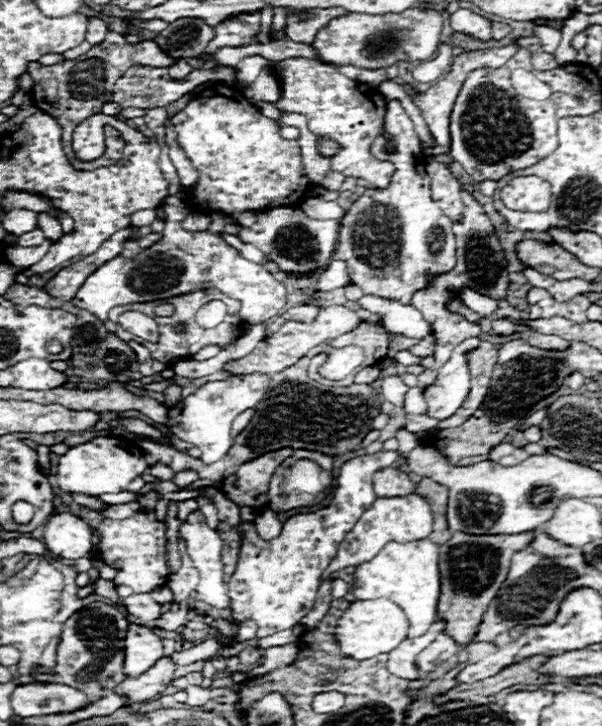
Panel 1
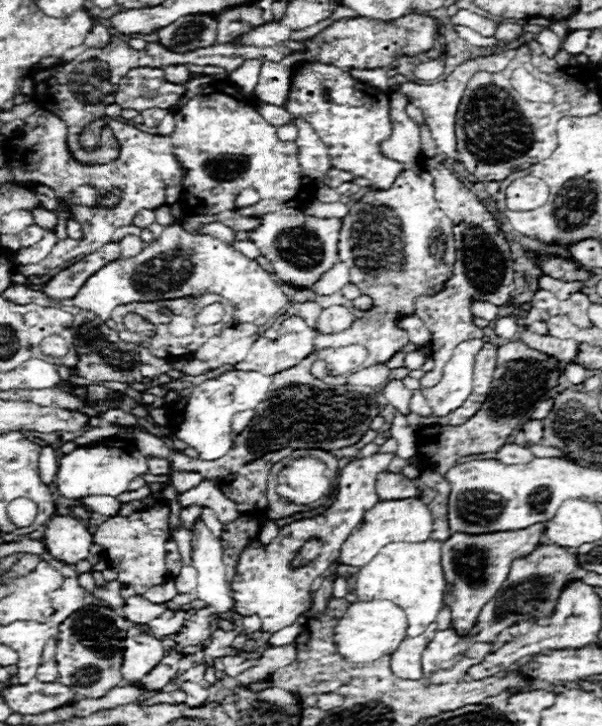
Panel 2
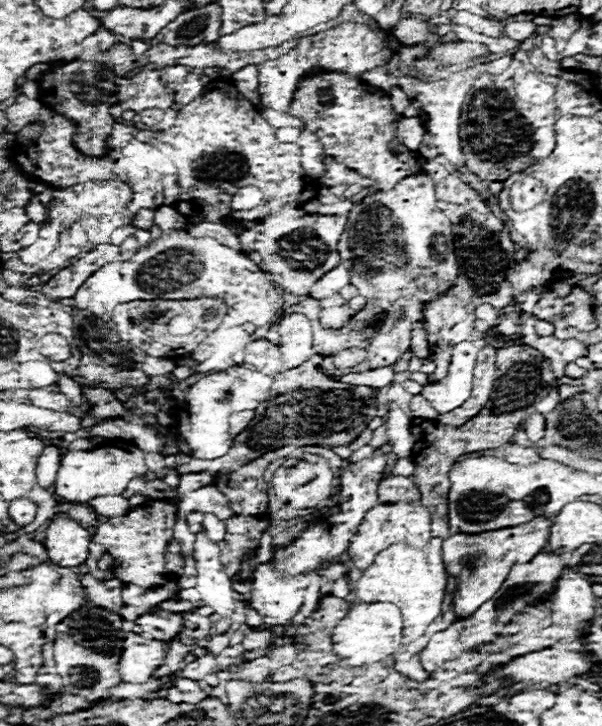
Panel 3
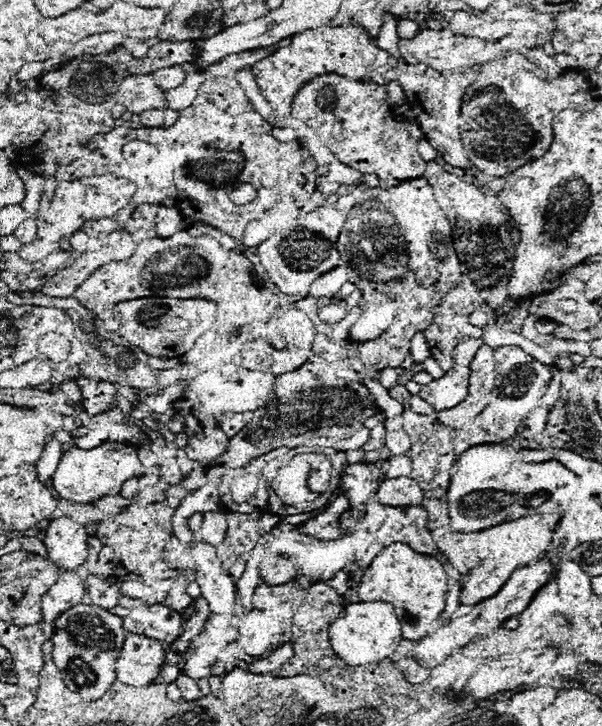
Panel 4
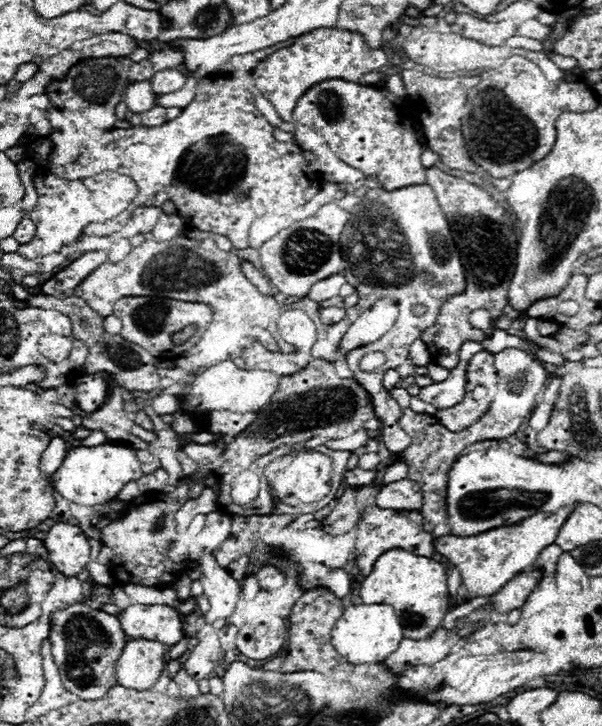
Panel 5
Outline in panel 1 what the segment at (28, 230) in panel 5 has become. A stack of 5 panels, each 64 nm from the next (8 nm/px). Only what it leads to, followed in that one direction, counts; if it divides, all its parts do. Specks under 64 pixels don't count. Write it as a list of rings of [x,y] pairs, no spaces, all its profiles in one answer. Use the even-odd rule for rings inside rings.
[[[40,228],[32,230],[32,234],[22,234],[22,236],[18,236],[18,244],[20,244],[20,246],[40,246],[44,240],[46,240],[46,238],[44,238],[44,232],[42,232]]]

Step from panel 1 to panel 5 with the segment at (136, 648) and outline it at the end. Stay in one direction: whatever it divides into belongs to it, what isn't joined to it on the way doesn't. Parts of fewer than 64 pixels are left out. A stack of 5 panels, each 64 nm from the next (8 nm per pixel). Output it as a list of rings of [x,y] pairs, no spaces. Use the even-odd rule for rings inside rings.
[[[144,638],[128,640],[116,662],[116,680],[124,688],[148,690],[164,670],[164,660],[164,644]]]

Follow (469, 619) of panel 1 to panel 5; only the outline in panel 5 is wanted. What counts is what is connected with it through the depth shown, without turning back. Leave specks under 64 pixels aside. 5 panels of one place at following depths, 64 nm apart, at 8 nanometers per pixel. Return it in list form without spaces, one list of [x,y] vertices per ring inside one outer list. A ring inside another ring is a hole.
[[[572,506],[548,514],[540,512],[514,526],[488,530],[478,536],[452,536],[452,534],[440,536],[434,538],[434,550],[440,552],[444,558],[448,558],[450,564],[460,570],[462,584],[468,588],[466,600],[476,596],[492,596],[516,574],[520,574],[520,570],[528,570],[534,566],[540,552],[556,540],[556,534],[564,524],[564,518],[568,518],[568,514],[572,514]]]

